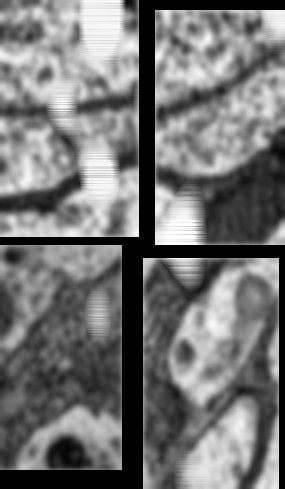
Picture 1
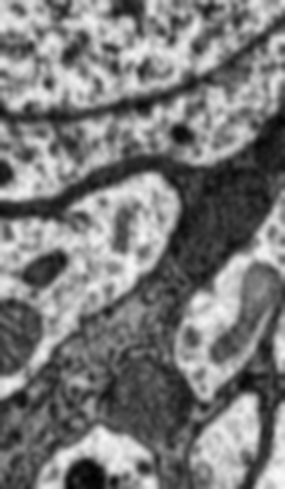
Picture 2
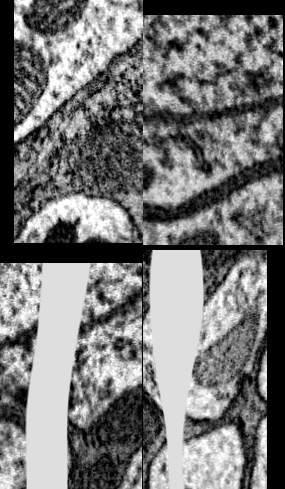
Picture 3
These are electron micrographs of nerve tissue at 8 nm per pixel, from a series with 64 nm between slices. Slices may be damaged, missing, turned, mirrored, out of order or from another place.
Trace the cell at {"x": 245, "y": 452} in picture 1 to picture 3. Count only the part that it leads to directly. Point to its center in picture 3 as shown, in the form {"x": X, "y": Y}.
{"x": 200, "y": 478}

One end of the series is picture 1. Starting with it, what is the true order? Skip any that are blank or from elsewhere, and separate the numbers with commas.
1, 2, 3

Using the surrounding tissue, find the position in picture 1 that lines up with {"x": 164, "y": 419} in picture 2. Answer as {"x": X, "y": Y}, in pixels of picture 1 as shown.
{"x": 157, "y": 432}

